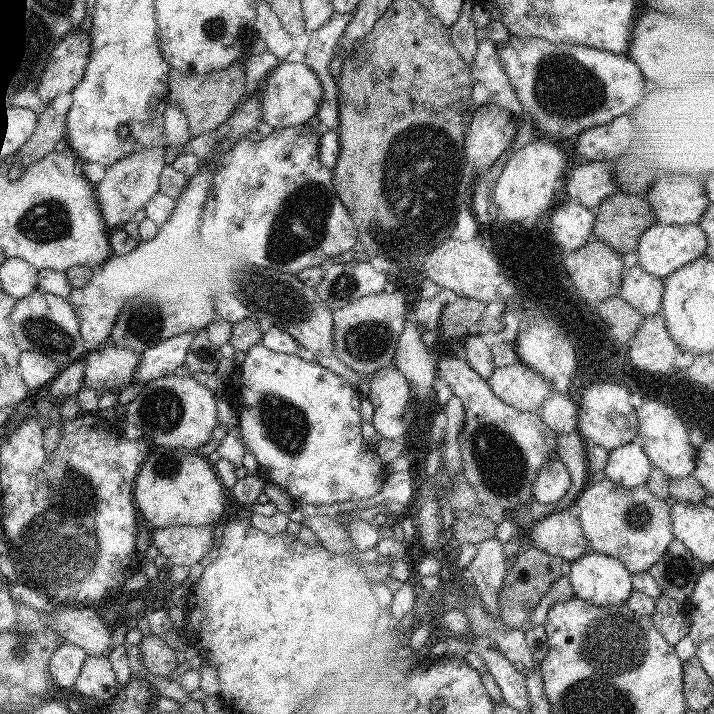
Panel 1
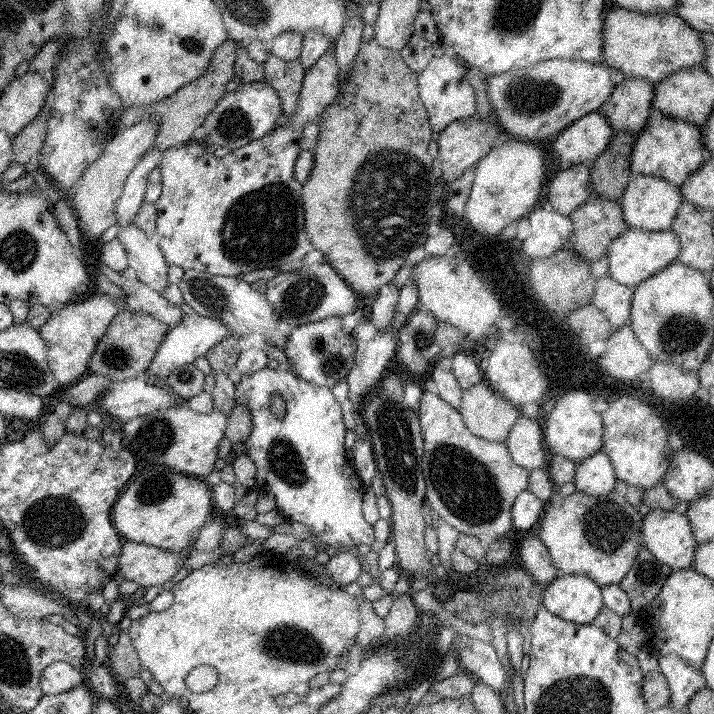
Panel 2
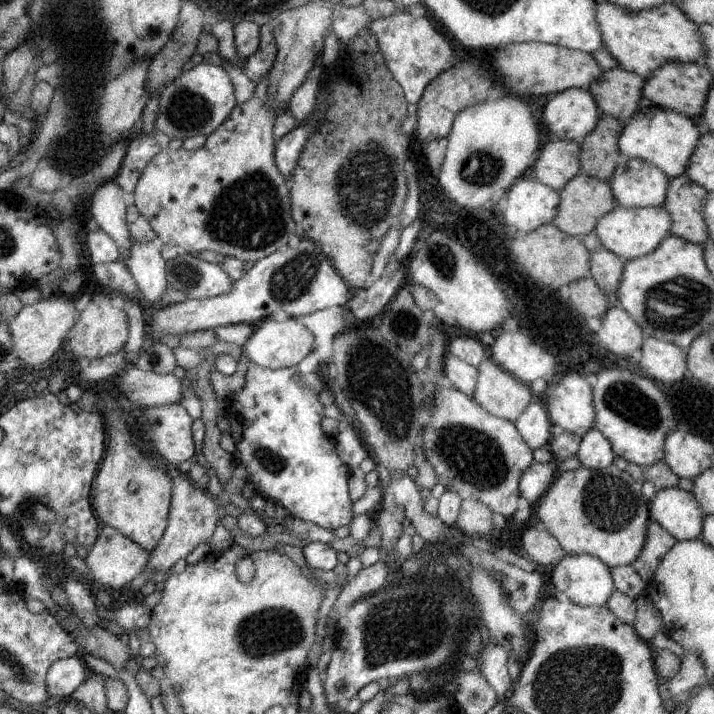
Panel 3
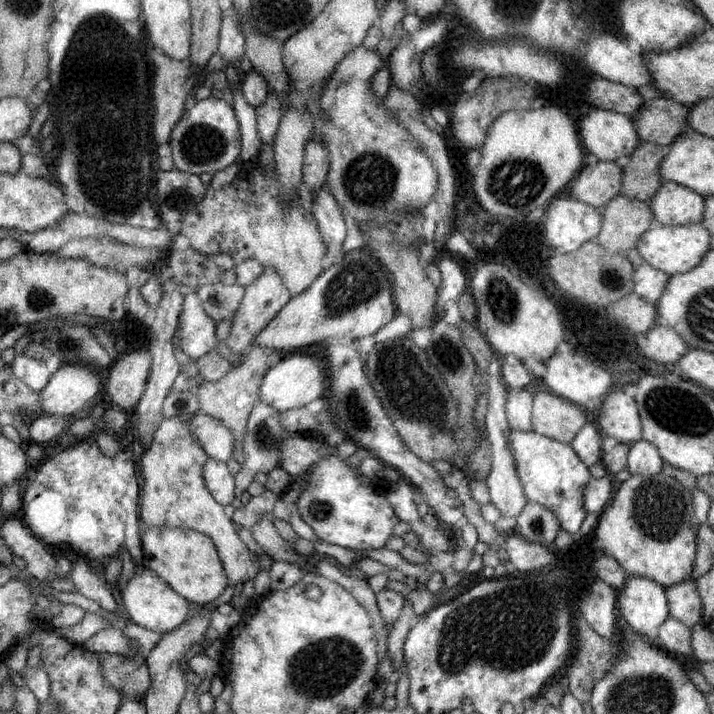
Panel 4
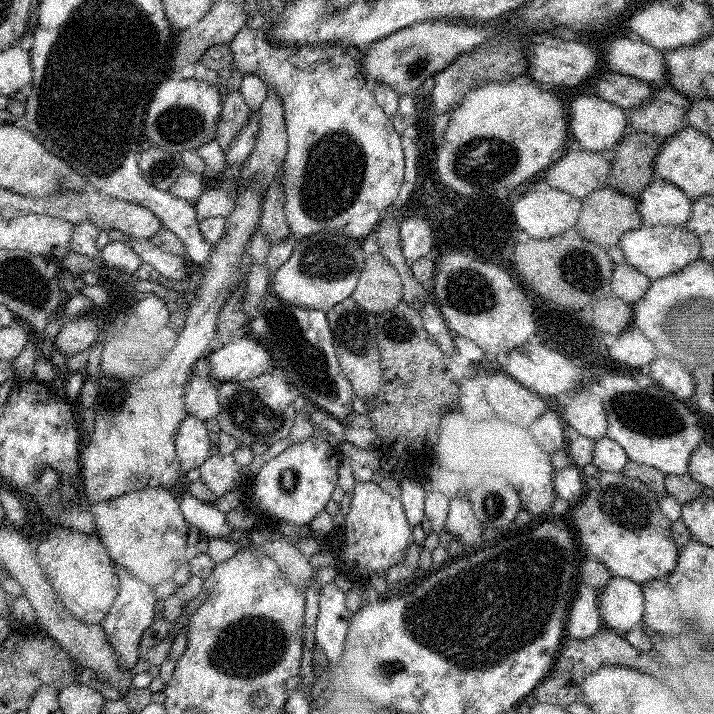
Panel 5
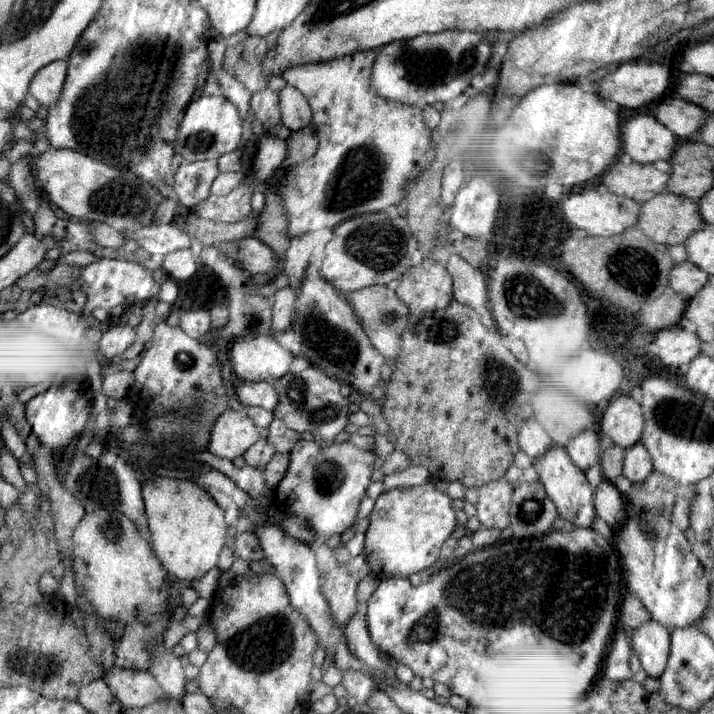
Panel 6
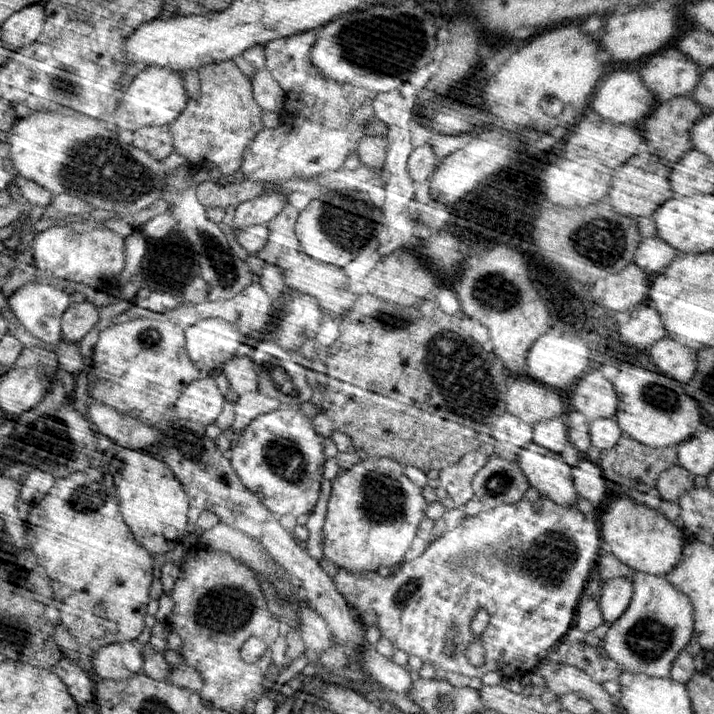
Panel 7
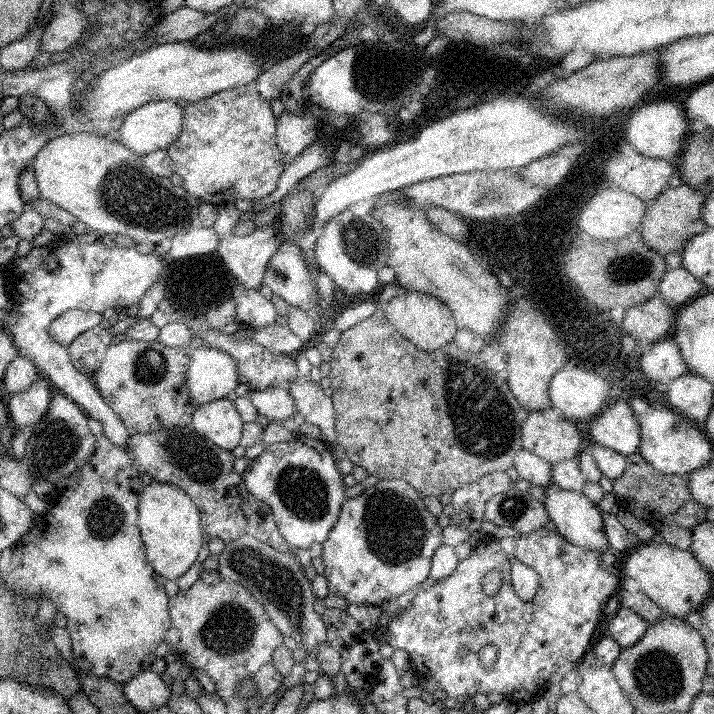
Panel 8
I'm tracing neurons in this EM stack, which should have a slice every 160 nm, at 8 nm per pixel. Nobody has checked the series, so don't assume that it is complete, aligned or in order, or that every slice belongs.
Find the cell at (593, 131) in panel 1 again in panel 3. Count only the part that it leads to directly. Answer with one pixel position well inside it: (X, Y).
(570, 115)

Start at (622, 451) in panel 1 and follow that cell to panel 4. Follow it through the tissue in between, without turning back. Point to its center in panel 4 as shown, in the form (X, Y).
(644, 458)

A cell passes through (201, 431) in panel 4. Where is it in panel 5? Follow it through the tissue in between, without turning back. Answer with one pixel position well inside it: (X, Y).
(203, 402)

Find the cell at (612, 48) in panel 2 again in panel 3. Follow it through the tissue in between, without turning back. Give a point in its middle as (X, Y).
(641, 41)

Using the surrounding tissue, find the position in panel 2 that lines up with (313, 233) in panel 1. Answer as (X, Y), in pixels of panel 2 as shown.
(269, 243)

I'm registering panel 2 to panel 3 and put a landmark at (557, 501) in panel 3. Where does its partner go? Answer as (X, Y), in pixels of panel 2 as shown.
(559, 534)

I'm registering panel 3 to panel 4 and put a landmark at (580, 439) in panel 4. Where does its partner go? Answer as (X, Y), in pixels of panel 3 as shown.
(534, 430)

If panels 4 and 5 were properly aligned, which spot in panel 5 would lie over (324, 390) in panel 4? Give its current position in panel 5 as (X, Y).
(294, 358)

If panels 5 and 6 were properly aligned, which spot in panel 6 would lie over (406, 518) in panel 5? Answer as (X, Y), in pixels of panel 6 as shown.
(447, 506)

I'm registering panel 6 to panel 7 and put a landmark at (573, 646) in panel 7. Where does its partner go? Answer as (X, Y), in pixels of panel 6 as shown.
(607, 701)

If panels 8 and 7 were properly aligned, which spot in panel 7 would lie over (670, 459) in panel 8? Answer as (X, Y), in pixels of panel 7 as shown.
(657, 432)

